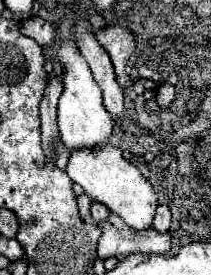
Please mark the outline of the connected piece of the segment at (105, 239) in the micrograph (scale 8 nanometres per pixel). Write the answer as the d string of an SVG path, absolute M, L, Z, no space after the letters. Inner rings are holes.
M110 213L110 217L102 223L98 223L102 229L96 253L100 259L108 257L126 257L130 253L168 253L172 239L170 233L158 233L154 229L146 231L134 231L126 227L126 223Z

